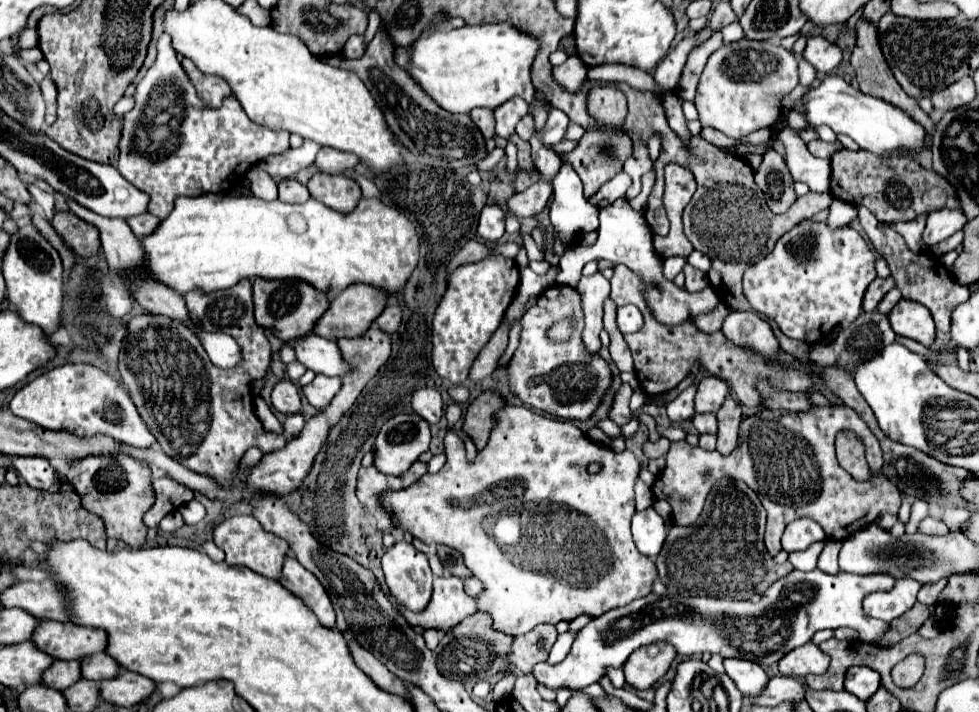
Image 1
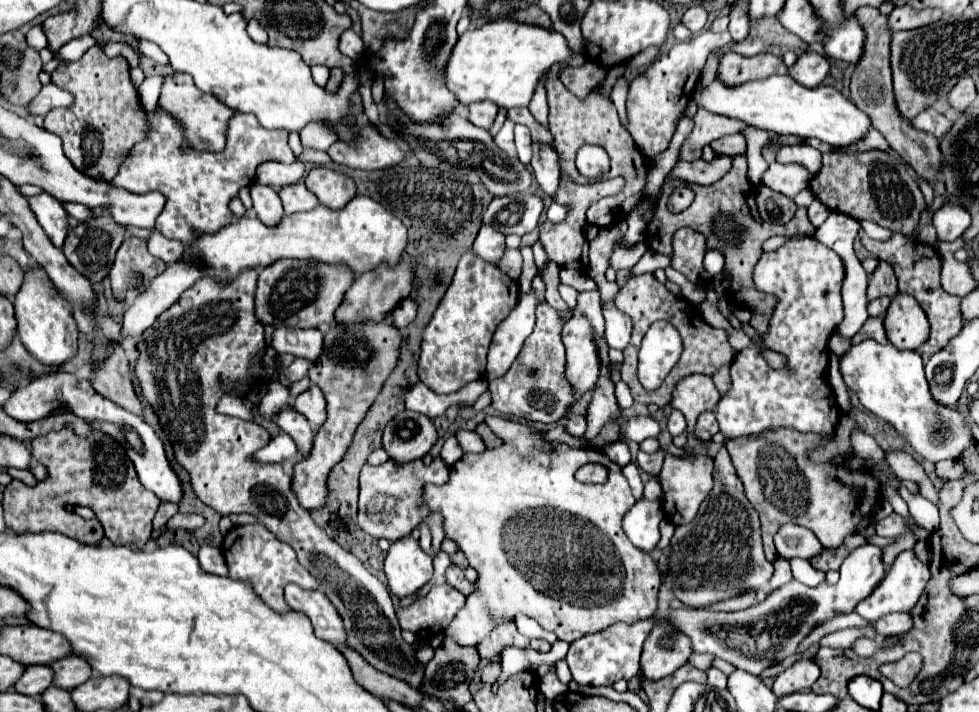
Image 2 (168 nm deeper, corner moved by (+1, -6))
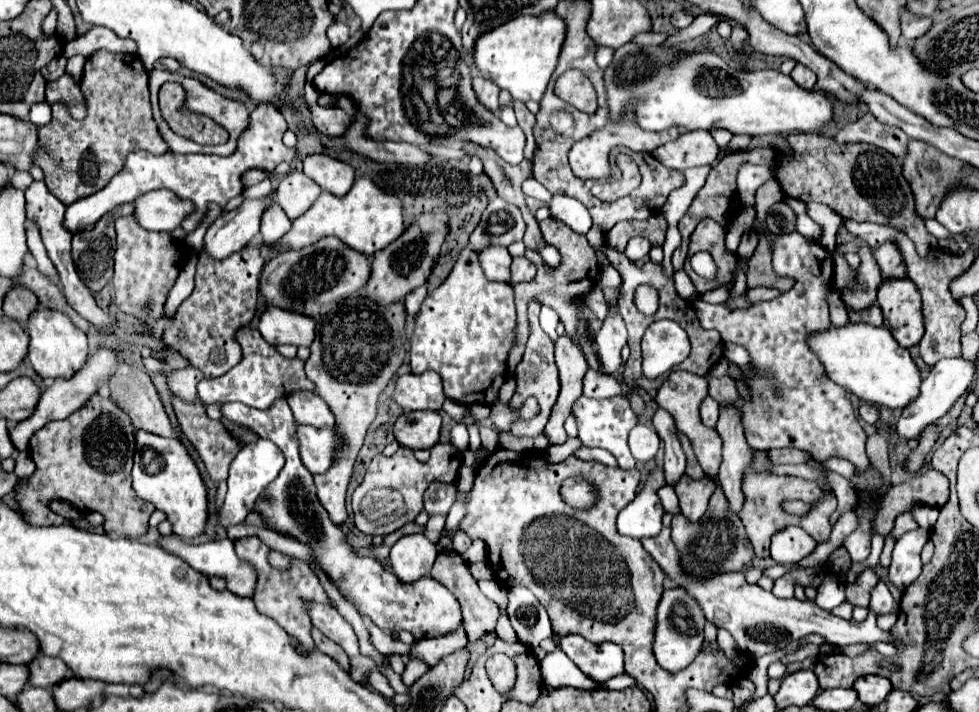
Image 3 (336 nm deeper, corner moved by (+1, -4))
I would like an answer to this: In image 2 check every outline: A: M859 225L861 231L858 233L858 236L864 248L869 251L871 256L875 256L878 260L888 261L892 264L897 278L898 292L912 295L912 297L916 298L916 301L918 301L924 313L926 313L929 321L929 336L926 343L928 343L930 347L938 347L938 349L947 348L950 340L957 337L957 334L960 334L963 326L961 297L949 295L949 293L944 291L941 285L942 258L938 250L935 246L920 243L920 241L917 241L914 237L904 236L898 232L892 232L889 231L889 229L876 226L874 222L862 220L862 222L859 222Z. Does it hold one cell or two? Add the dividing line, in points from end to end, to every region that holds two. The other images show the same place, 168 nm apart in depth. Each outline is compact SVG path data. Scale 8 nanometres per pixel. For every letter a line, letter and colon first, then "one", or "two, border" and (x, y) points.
A: two, border (861, 231), (866, 232), (872, 238), (880, 240), (888, 238), (893, 232)

